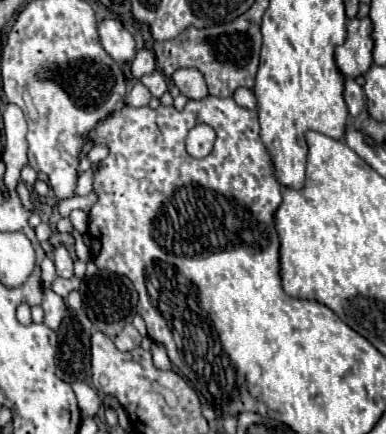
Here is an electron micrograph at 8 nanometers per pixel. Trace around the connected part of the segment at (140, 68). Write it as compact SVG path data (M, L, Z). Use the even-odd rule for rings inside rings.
M147 47L139 49L139 51L135 53L133 63L131 63L131 73L139 79L139 77L143 77L143 75L147 75L147 73L153 73L155 69L157 69L157 65L155 65L155 55L153 55L153 51L147 49Z

